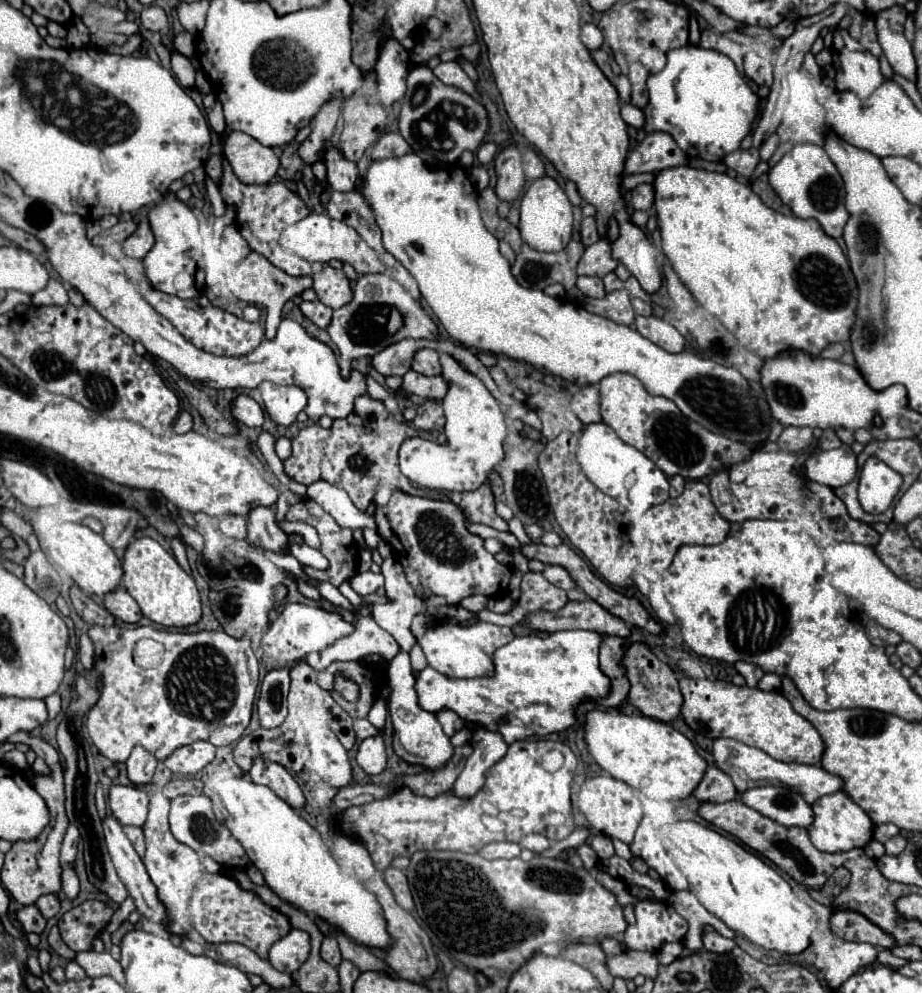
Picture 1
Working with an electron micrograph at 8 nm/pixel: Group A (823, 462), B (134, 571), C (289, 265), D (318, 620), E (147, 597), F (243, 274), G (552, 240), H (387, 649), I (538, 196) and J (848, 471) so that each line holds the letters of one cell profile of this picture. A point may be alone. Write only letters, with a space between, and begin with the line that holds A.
A J
B E
C
D
F
G I
H

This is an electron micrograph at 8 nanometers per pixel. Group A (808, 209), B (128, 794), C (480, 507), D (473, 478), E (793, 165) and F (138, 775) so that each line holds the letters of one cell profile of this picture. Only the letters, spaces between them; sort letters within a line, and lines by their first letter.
A E
B
C
D
F

